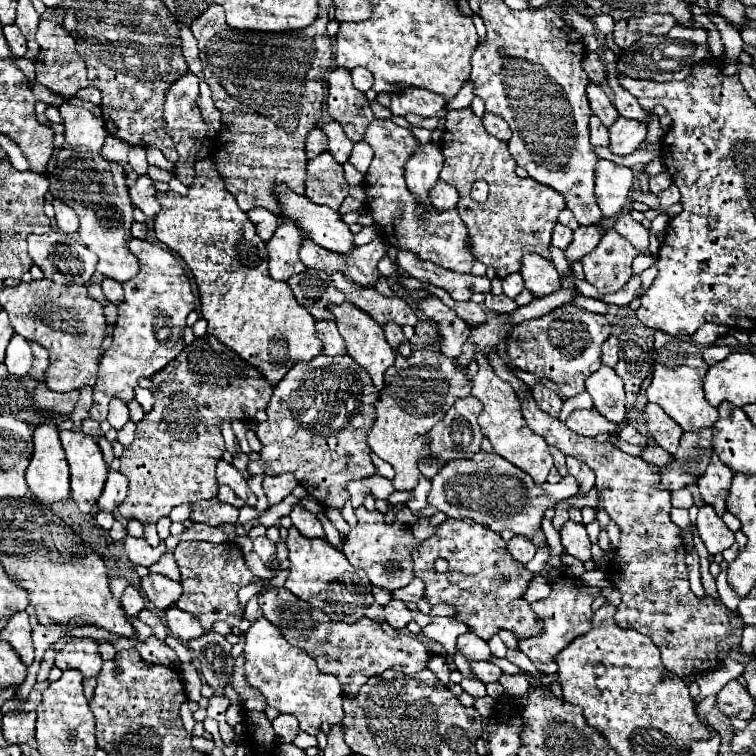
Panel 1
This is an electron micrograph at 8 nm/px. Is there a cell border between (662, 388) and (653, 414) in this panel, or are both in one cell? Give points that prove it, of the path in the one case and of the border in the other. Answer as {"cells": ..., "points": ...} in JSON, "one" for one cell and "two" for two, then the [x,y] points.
{"cells":"two","points":[[649,401],[658,404],[674,422],[677,422],[682,427],[683,431]]}

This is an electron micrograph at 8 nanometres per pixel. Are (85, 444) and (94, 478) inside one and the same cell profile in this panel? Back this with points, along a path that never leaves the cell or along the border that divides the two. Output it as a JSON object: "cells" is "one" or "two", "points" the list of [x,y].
{"cells":"one","points":[[92,464]]}

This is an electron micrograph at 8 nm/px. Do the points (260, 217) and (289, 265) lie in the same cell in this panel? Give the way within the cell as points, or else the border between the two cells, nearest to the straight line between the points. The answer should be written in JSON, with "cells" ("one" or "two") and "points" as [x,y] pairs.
{"cells":"two","points":[[266,243],[268,243],[273,238],[274,232],[276,232],[276,230],[281,226],[282,220]]}

